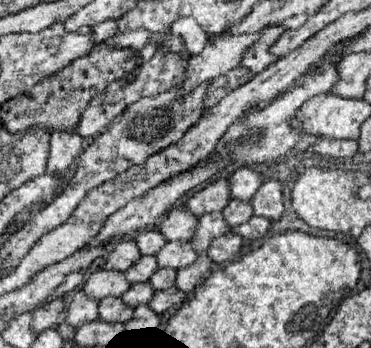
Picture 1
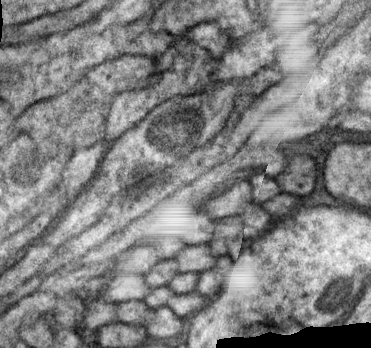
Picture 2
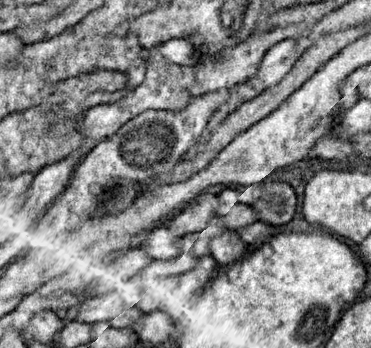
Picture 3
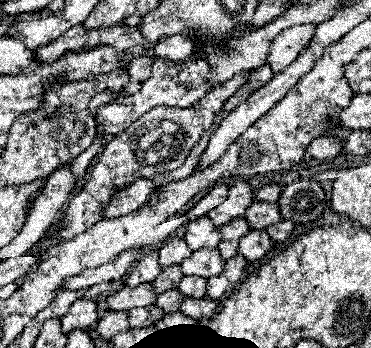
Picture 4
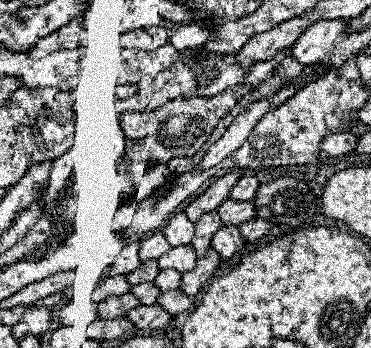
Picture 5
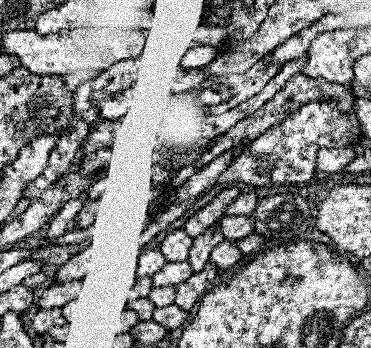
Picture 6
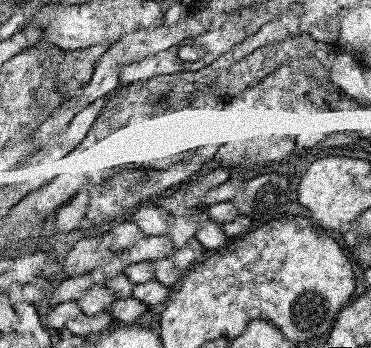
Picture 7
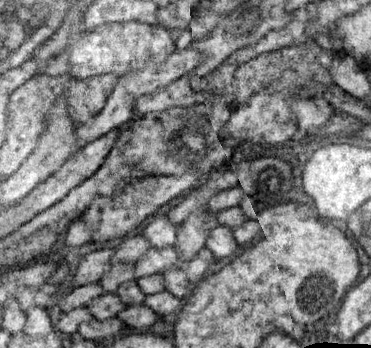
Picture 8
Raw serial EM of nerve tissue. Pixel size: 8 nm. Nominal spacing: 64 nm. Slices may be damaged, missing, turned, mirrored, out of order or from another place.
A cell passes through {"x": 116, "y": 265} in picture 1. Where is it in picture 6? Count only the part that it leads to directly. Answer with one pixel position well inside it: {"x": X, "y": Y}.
{"x": 83, "y": 264}

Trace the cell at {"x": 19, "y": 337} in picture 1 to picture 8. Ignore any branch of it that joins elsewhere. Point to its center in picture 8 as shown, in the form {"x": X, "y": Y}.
{"x": 12, "y": 319}

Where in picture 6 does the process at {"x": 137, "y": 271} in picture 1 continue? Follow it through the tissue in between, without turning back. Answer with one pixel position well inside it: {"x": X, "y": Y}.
{"x": 141, "y": 288}

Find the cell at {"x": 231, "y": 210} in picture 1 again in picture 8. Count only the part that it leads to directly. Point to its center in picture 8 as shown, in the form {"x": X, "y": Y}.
{"x": 233, "y": 217}

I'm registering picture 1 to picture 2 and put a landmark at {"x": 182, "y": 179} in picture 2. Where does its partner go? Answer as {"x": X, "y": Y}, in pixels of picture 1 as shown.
{"x": 158, "y": 175}

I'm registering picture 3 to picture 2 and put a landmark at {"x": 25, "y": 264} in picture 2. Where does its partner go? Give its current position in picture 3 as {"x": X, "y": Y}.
{"x": 5, "y": 283}

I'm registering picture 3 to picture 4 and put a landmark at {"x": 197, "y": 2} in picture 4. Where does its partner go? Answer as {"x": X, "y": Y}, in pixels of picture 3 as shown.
{"x": 195, "y": 8}

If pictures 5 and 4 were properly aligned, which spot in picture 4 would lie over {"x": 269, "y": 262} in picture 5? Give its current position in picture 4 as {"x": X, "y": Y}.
{"x": 287, "y": 261}

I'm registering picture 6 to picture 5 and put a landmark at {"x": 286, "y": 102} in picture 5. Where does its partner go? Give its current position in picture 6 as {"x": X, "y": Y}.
{"x": 290, "y": 119}

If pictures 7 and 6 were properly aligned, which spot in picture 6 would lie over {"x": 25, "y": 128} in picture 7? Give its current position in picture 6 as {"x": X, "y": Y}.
{"x": 4, "y": 154}

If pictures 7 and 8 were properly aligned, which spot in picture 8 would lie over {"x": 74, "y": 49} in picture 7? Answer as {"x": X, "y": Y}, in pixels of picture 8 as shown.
{"x": 85, "y": 76}

